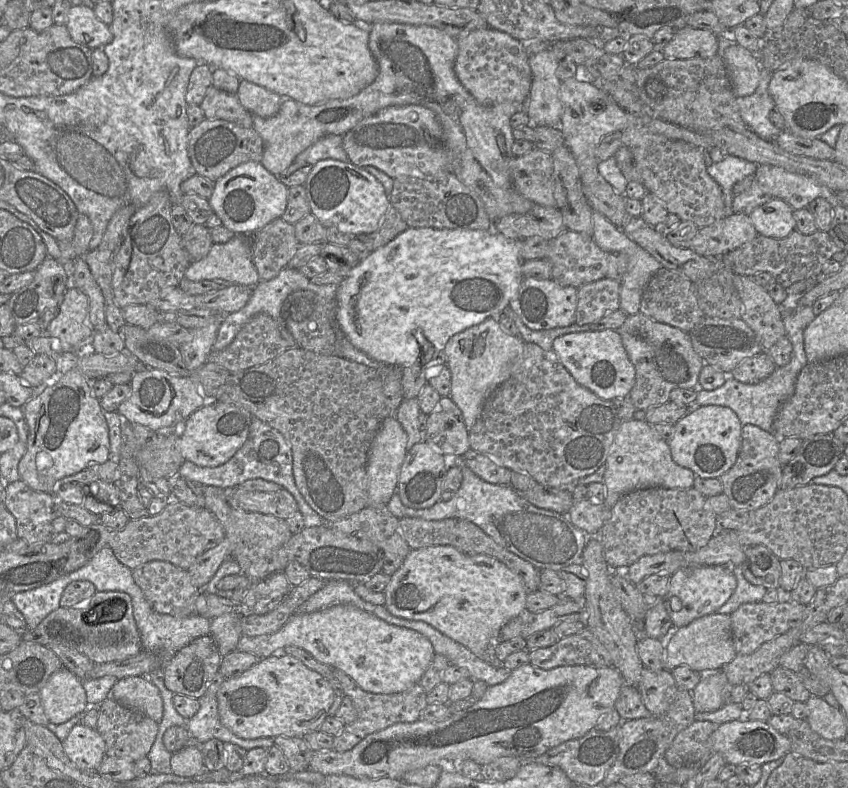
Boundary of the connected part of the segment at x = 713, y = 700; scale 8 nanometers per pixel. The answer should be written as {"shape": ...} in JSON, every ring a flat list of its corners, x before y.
{"shape":[[722,670,701,671,702,679,692,691,696,712,714,712,729,701,730,691,726,674]]}

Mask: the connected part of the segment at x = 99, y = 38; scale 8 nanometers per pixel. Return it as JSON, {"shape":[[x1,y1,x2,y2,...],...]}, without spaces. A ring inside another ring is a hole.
{"shape":[[72,5,66,27,74,41,92,50,113,40,110,27,97,18,93,9,84,5]]}

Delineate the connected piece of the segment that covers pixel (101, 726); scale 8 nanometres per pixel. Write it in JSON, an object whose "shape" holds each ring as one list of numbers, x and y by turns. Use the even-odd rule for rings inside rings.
{"shape":[[107,698,98,706,98,719,95,727,106,744,106,756,137,760,146,757,155,741,158,723,148,716,132,710,112,698]]}

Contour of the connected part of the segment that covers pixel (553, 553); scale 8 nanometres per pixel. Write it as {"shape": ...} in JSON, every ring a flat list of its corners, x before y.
{"shape":[[448,457,449,465,461,468,462,483,456,494,448,501,439,500,425,509,405,506,396,492,387,504,389,511,398,519,419,517,425,520,460,518,480,527,497,544,531,563,540,570,563,570,572,564,582,565,583,551,589,535,574,526,567,513,536,507,510,485,497,485,484,481,468,468,463,457]]}

